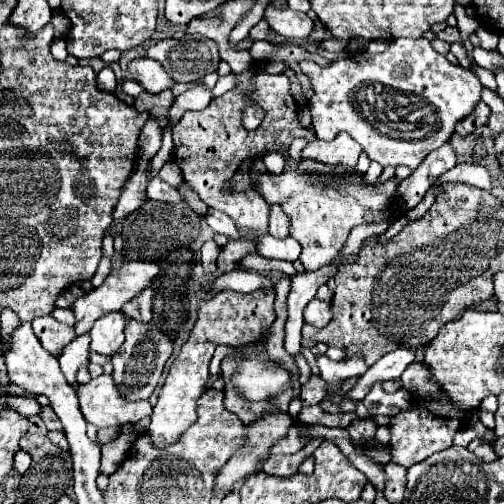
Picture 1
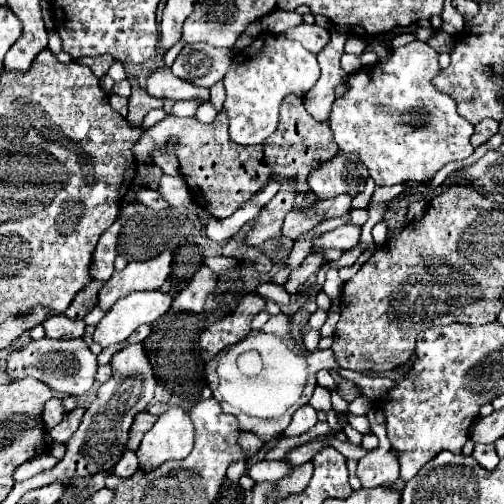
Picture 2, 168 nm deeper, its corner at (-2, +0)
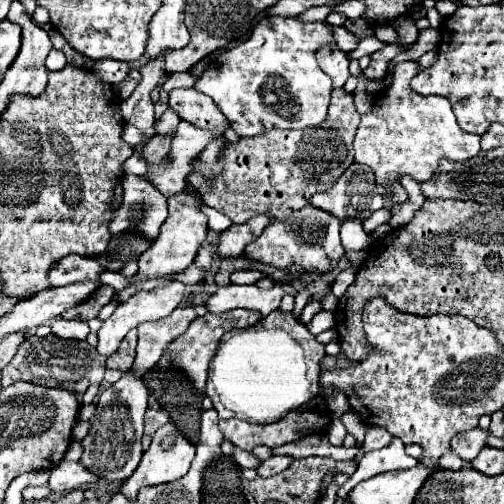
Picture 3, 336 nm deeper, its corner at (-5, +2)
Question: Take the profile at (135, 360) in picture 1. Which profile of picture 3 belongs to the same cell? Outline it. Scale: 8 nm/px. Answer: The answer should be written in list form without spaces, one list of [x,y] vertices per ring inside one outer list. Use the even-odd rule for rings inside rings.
[[[129,372],[123,374],[121,380],[117,380],[113,386],[101,392],[97,402],[97,412],[91,418],[91,432],[83,440],[83,466],[87,466],[93,474],[99,474],[101,478],[109,482],[123,482],[133,474],[133,470],[139,466],[143,448],[143,414],[147,410],[147,398],[149,390],[141,378],[135,378]]]

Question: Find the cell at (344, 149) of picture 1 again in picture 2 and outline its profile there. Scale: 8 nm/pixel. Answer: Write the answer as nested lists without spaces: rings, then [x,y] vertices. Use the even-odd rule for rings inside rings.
[[[338,152],[332,160],[320,164],[318,170],[312,170],[308,176],[310,190],[320,198],[332,198],[338,194],[360,194],[364,190],[368,178],[368,170],[364,168],[360,156],[356,152],[344,154]]]

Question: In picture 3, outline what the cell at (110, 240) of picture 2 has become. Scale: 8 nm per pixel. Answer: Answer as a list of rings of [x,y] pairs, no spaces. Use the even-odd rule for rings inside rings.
[[[65,256],[51,264],[51,268],[47,272],[47,280],[49,280],[51,288],[59,288],[59,286],[73,284],[73,282],[85,282],[87,278],[99,280],[99,274],[103,270],[105,268],[101,264],[97,264],[97,260],[93,260],[93,258],[79,260],[79,256]]]

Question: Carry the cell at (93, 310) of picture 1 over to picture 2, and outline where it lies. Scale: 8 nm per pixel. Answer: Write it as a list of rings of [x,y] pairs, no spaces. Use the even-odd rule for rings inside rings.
[[[162,252],[160,256],[146,262],[128,262],[124,270],[116,270],[108,282],[104,282],[96,306],[100,310],[110,310],[118,298],[124,298],[136,290],[158,290],[170,274],[172,252]]]

